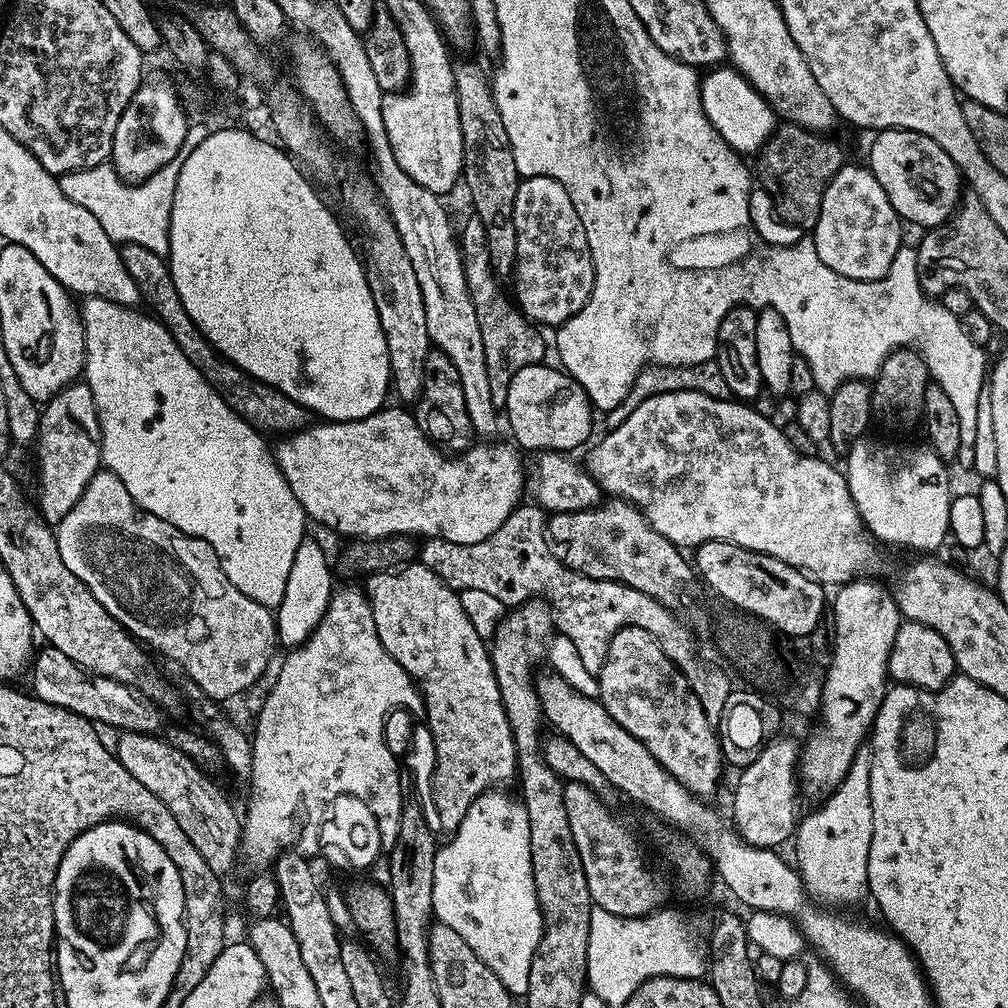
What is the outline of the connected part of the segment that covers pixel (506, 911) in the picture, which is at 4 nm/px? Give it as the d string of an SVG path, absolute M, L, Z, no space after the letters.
M489 790L482 793L478 799L466 810L466 818L451 833L452 841L449 844L441 843L436 849L434 858L434 898L432 899L432 914L439 923L450 926L450 930L455 930L457 934L462 934L462 939L466 941L466 946L478 954L478 958L500 979L502 986L513 998L524 998L528 995L530 986L530 962L538 950L538 942L544 933L544 919L540 913L540 903L538 894L534 886L534 870L532 869L532 855L530 854L530 826L528 825L528 815L523 803L515 795L507 796L504 790Z

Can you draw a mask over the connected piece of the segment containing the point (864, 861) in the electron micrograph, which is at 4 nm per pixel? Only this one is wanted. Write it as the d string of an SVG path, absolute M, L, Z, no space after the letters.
M860 747L846 778L842 778L842 782L823 797L824 805L797 823L792 839L796 856L794 864L803 878L808 895L817 901L829 900L832 906L856 904L868 892L870 838L874 838L871 765L871 747Z

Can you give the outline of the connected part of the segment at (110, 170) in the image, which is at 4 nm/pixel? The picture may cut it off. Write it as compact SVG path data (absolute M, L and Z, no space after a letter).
M183 155L175 156L170 162L166 162L166 166L162 166L162 170L139 182L124 180L111 163L105 162L98 166L67 172L66 175L59 177L60 189L62 194L66 194L66 198L70 198L70 202L78 202L78 206L90 210L90 214L98 218L102 230L106 230L108 237L115 240L117 245L146 246L146 250L154 250L154 254L167 257L170 242L170 210L174 206L174 186L178 186L178 172L182 170L183 161Z

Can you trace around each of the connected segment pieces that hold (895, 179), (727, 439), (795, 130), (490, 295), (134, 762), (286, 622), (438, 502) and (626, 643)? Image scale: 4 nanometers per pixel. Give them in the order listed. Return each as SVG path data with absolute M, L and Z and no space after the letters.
M885 128L873 136L876 137L872 140L866 164L872 169L874 178L882 182L882 190L886 190L886 198L890 198L890 206L894 206L901 221L908 223L909 220L920 230L945 224L962 199L960 169L950 154L946 154L934 138L926 138L926 134L918 134L914 130Z
M674 390L673 392L667 392L666 394L654 394L654 398L646 398L646 402L642 402L642 406L638 406L638 410L634 410L634 414L630 414L630 418L626 418L626 422L622 422L622 426L605 431L605 436L601 438L600 445L597 448L589 447L588 460L586 459L586 467L589 474L593 476L596 483L600 485L601 489L605 493L608 493L611 497L619 498L628 501L630 504L635 504L639 508L640 512L648 521L650 526L654 526L654 530L658 530L658 534L662 534L662 538L666 538L672 544L675 544L677 548L681 550L694 550L702 542L734 542L734 546L742 546L746 550L754 550L755 552L761 552L762 554L770 554L774 558L778 558L782 562L786 562L790 566L799 568L802 572L807 572L812 579L816 580L819 584L825 586L839 586L841 584L848 584L851 580L857 579L872 563L876 560L876 548L878 549L877 541L874 539L871 532L862 522L862 518L858 514L858 506L854 506L854 498L850 498L850 486L848 485L848 477L843 471L840 472L832 464L827 464L826 461L820 460L819 455L807 456L801 452L796 452L794 446L790 446L790 442L784 436L784 429L778 423L775 424L775 419L763 416L761 412L756 411L755 407L749 406L747 403L741 402L735 398L725 398L724 396L711 396L705 392L699 392L698 390Z
M784 122L772 133L772 137L764 145L758 156L758 159L760 159L759 183L761 180L764 183L765 190L772 195L772 204L776 207L777 214L786 223L793 224L796 228L815 229L820 217L822 194L826 190L830 178L834 178L834 174L838 174L840 167L846 163L846 156L844 156L843 150L834 141L824 139L828 138L811 132L808 128L803 128L801 124Z
M475 214L469 215L464 229L462 227L459 229L458 243L460 257L464 260L466 286L470 290L470 298L474 302L474 314L478 314L478 326L482 329L482 346L486 346L486 374L490 374L490 395L494 398L494 406L500 410L503 409L506 402L506 394L510 394L510 382L514 378L514 374L518 374L518 370L522 370L522 366L539 364L545 359L544 340L540 337L541 329L520 311L509 293L508 297L500 289L501 281L490 266L490 246L486 244L486 230L482 228L482 222Z
M120 732L120 741L114 744L114 755L120 765L132 775L154 798L162 802L174 814L174 822L186 830L186 838L194 842L198 854L206 858L206 866L214 874L227 878L241 859L242 816L236 813L228 796L199 768L201 766L183 752L156 734L143 732Z
M306 536L294 554L293 565L290 566L290 576L286 580L286 593L275 611L277 641L285 649L291 650L304 644L312 636L318 622L326 614L334 587L332 570L323 548L312 536Z
M385 406L379 412L370 414L361 420L316 422L320 424L312 422L301 428L299 432L285 435L281 439L284 441L278 446L275 445L276 464L282 470L290 490L294 490L294 498L298 498L305 517L311 523L313 520L314 523L321 524L322 527L329 528L330 531L337 532L340 536L348 536L347 538L352 540L387 540L389 536L410 536L413 538L439 538L455 544L473 544L490 538L490 534L494 534L494 530L498 530L498 526L502 526L502 522L506 522L506 518L510 518L510 514L515 508L519 508L525 499L526 476L524 480L524 460L519 456L521 453L511 443L508 443L508 445L492 444L496 442L476 442L473 443L472 447L465 448L459 454L445 454L420 429L420 424L415 415L403 407L400 408Z
M628 624L622 630L618 630L618 634L614 634L610 642L606 662L598 673L598 679L600 681L598 699L604 709L612 715L614 722L622 726L622 730L634 734L634 738L638 738L638 742L642 742L646 750L650 750L650 754L658 758L661 766L694 795L709 798L708 796L715 794L716 787L720 784L720 767L725 767L726 761L720 755L720 738L714 721L706 718L706 710L702 710L698 694L690 690L688 679L664 653L662 646L658 646L654 634L642 630L636 624Z

